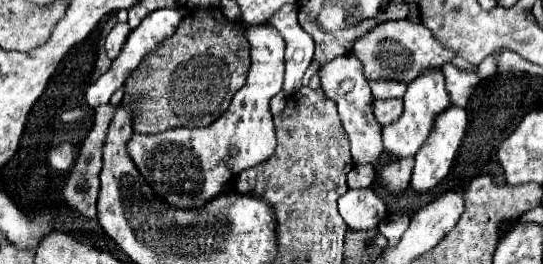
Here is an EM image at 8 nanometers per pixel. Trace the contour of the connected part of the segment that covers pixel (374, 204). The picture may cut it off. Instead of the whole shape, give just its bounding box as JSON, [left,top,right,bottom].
[339,189,385,229]

